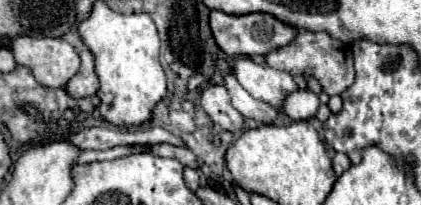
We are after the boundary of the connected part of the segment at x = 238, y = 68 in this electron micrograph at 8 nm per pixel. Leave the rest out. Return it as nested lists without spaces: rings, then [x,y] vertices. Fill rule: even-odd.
[[[246,56],[234,58],[232,72],[254,98],[268,102],[272,106],[278,106],[286,94],[298,88],[288,72],[256,64],[252,58]]]

